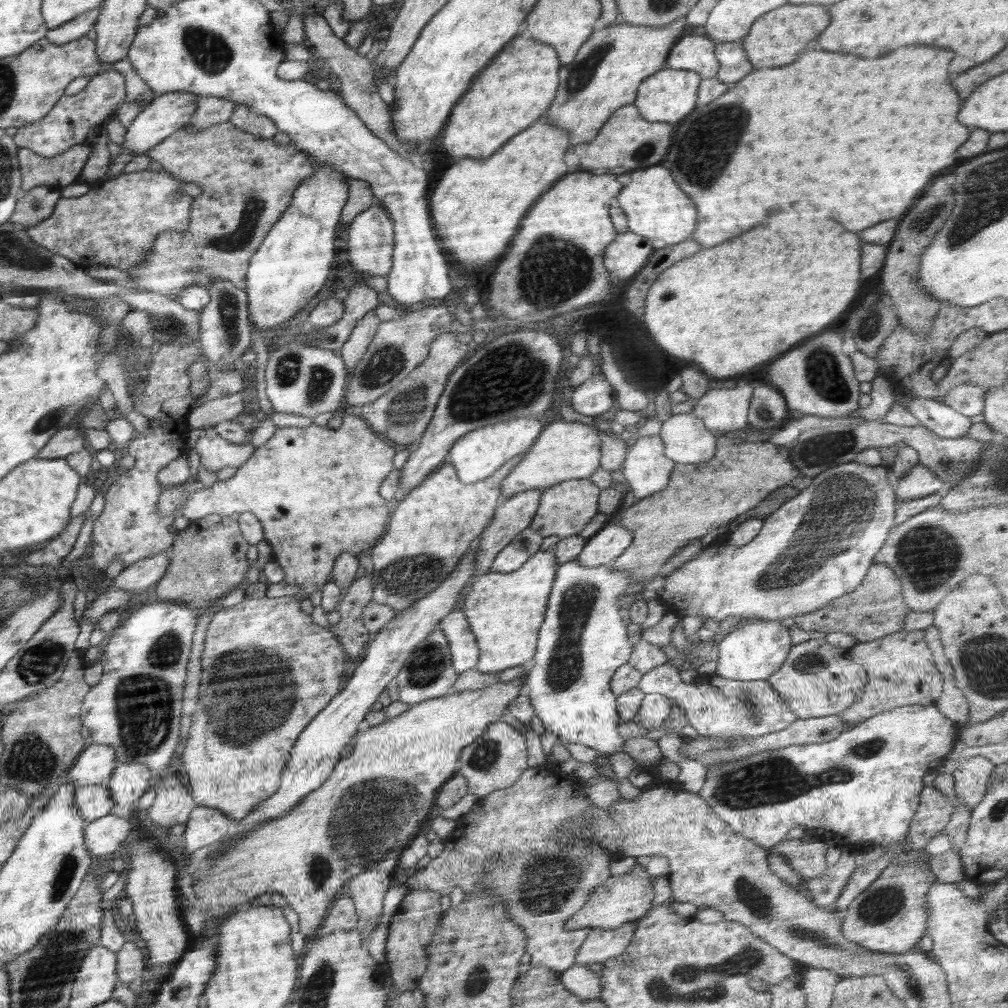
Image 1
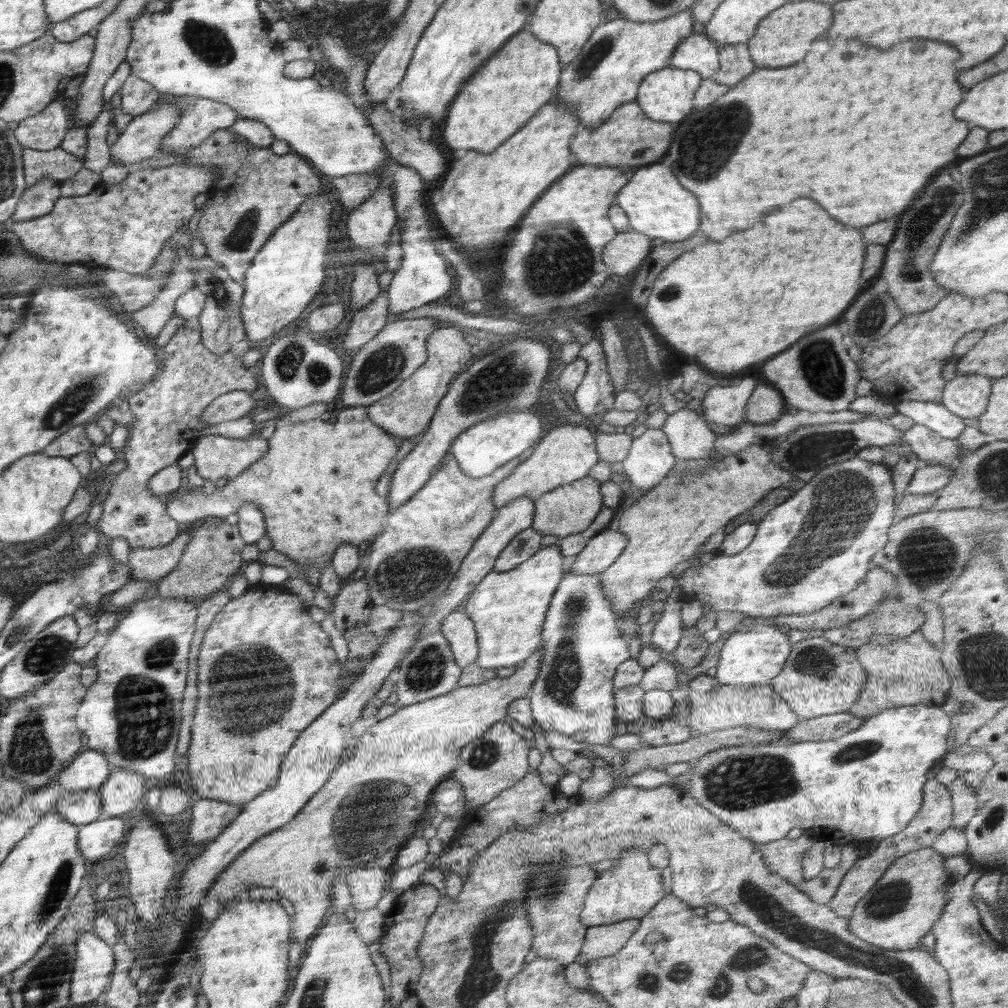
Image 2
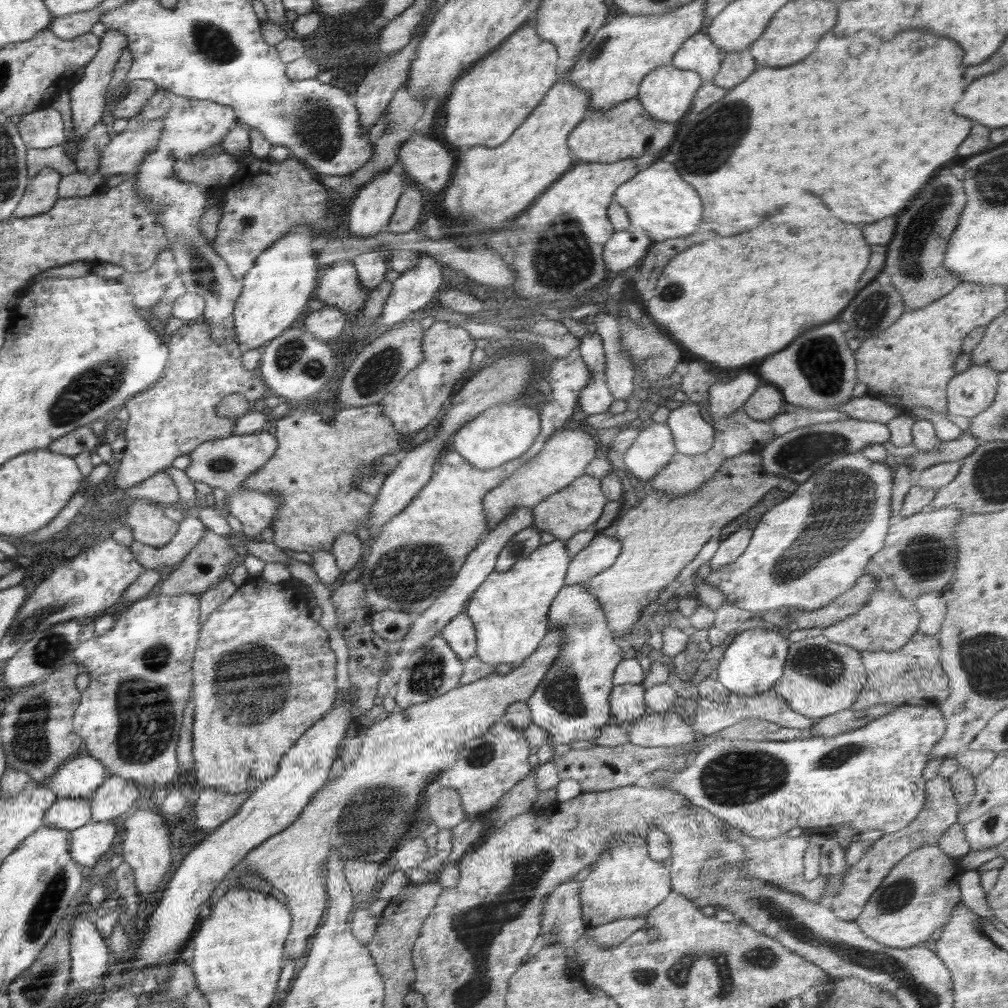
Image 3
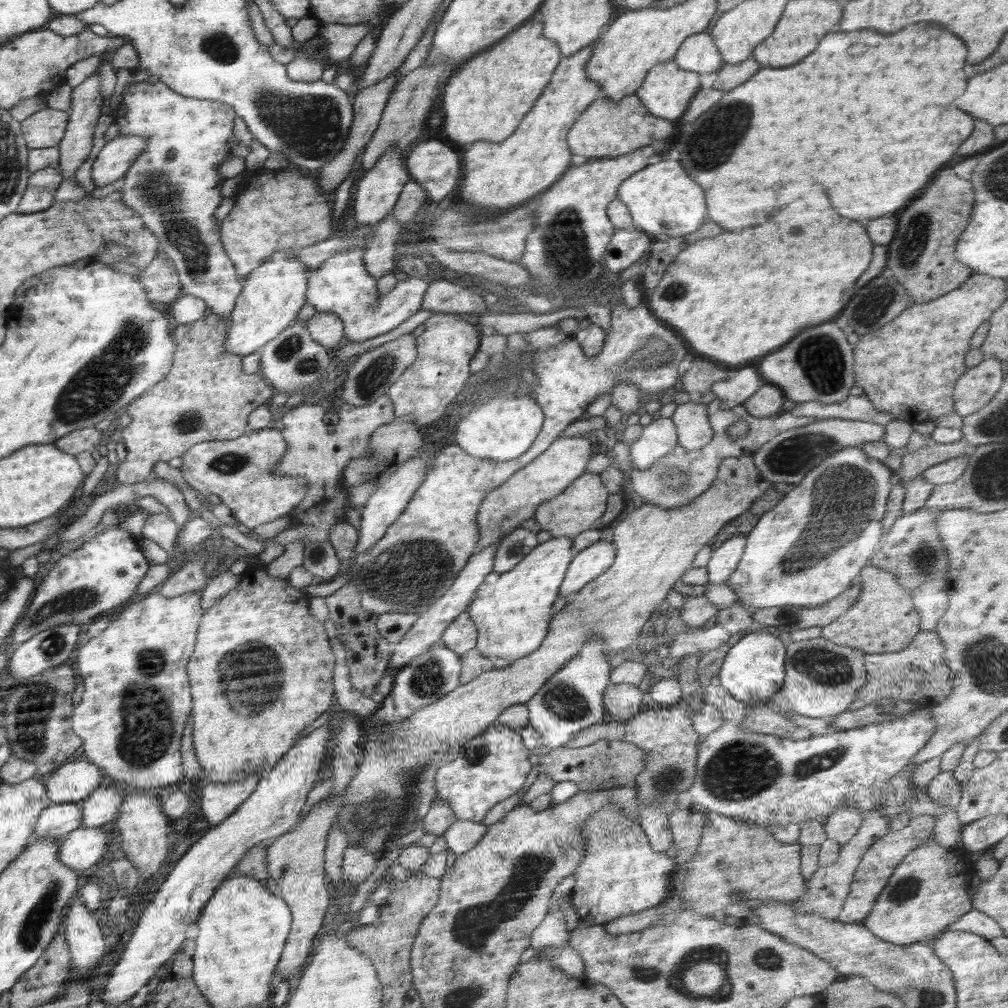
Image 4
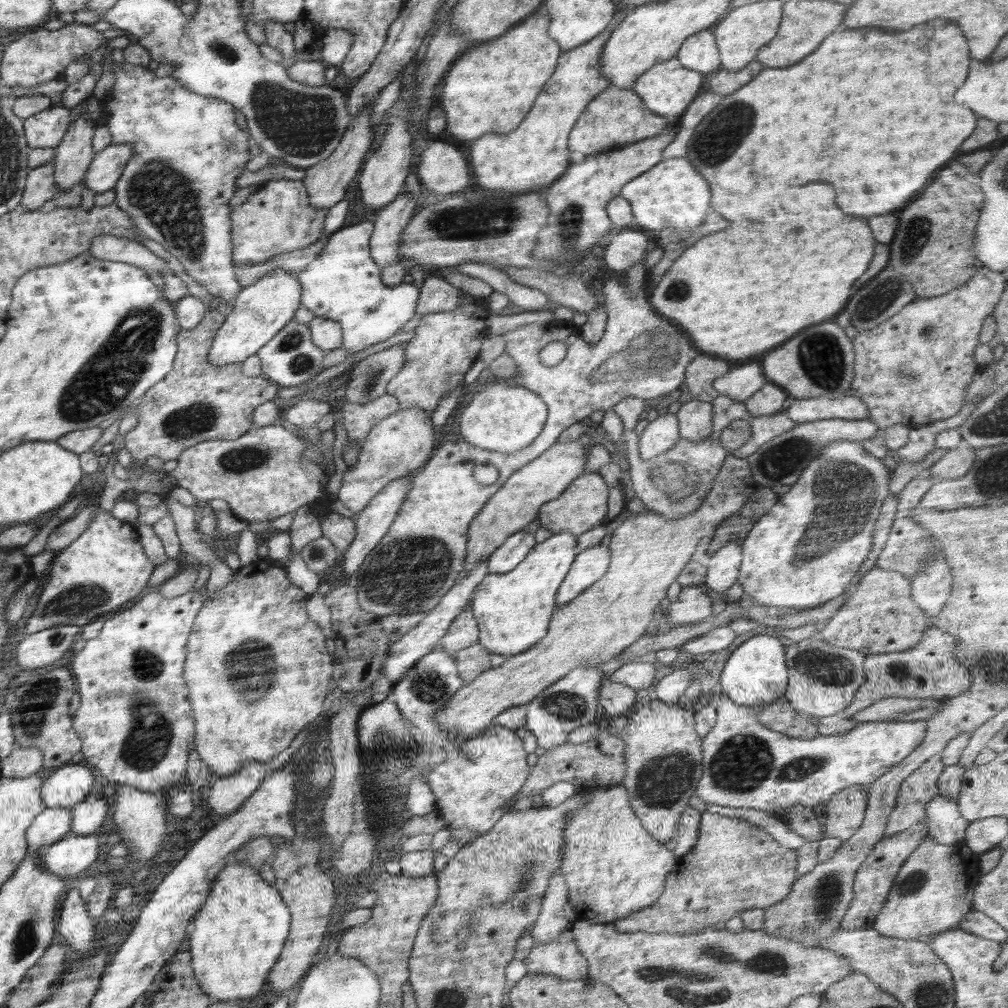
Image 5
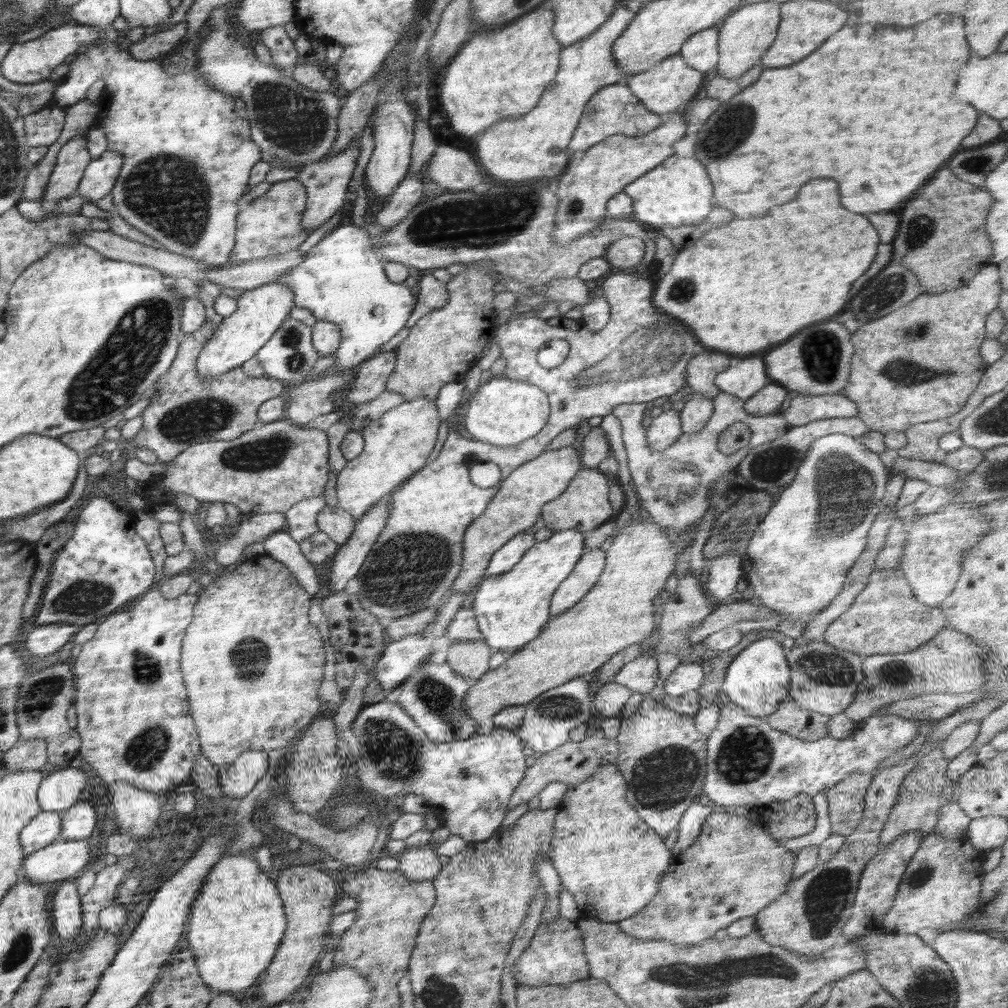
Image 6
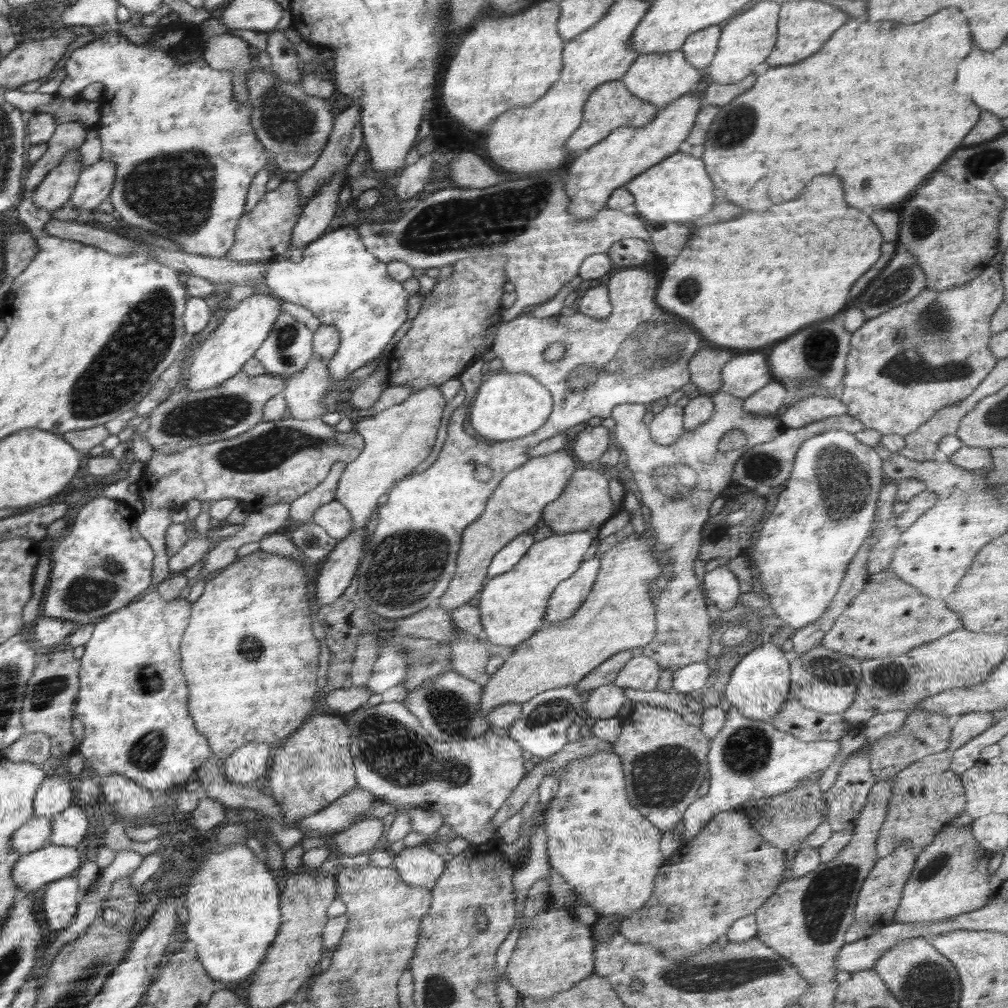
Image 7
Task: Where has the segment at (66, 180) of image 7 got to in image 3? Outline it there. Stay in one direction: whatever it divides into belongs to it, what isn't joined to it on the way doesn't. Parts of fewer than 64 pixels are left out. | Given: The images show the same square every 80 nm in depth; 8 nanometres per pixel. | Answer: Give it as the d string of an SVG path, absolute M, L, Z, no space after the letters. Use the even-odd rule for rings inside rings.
M116 29L105 30L105 35L102 37L102 46L93 60L85 66L85 71L82 80L75 83L70 90L71 110L74 122L74 136L72 137L73 145L78 140L78 136L86 134L93 128L95 124L101 122L102 112L104 112L104 105L106 98L106 90L111 82L113 70L118 59L123 56L123 52L127 48L128 39L122 31Z

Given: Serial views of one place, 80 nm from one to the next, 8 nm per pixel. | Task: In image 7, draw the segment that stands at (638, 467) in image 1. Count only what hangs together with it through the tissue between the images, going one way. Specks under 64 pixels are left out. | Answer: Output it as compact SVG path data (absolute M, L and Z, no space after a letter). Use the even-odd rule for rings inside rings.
M668 405L655 415L648 425L652 441L656 445L669 446L678 441L685 434L683 408L677 405Z

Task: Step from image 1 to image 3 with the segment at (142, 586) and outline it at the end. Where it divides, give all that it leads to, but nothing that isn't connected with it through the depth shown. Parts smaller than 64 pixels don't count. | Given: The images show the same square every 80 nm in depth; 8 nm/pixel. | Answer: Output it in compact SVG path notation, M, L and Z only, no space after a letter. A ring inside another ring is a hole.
M197 515L186 516L182 521L181 529L168 545L152 547L141 542L133 541L132 550L141 560L145 571L154 570L168 573L175 564L180 564L194 545L202 538L203 532L208 529Z

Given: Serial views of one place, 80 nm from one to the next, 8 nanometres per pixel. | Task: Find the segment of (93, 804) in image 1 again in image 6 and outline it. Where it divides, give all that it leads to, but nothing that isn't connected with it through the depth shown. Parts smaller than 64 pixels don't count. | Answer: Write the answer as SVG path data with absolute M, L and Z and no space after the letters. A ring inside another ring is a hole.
M42 811L23 829L20 840L26 856L59 840L63 825L61 811Z

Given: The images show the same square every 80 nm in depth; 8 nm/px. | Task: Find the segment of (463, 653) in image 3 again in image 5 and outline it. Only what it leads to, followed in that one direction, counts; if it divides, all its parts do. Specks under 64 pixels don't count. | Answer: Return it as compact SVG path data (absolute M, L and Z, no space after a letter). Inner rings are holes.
M471 610L462 611L439 640L439 647L450 653L472 646L477 642L479 630Z

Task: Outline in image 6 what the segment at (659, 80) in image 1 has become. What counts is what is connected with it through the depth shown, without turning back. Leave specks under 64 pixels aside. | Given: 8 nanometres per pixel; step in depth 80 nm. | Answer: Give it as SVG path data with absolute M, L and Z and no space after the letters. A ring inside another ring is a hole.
M673 54L648 70L628 77L625 81L634 96L637 96L648 110L660 115L681 110L691 104L700 88L703 75L699 70L690 68L682 56Z

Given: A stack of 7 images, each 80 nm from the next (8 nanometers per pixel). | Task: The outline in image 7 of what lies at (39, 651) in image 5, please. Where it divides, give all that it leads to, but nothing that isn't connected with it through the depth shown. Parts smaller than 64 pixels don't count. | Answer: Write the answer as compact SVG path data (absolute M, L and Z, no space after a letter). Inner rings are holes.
M40 617L34 628L34 646L40 651L55 648L64 636L76 632L79 627L79 623L64 618Z

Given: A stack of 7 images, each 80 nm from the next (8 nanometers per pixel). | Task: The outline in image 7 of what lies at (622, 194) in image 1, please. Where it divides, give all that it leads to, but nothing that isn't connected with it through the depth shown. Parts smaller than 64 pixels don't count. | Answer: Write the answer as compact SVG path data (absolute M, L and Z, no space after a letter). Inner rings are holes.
M680 151L642 171L626 184L626 188L633 196L633 211L651 228L663 226L675 230L679 225L686 226L708 214L714 206L714 186L703 159Z

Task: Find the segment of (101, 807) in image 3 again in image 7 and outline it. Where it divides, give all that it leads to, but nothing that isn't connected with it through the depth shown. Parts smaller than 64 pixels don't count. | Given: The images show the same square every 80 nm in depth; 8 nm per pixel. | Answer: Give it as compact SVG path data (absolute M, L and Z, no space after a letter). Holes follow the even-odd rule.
M79 803L52 816L52 832L48 844L56 846L76 846L88 832L88 818Z

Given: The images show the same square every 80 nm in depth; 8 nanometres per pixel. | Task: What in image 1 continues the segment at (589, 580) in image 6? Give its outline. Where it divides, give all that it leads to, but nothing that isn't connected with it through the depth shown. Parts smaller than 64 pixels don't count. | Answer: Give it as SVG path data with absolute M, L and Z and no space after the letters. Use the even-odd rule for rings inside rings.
M608 522L592 538L588 539L576 558L580 566L594 568L612 564L632 542L633 533L619 522Z

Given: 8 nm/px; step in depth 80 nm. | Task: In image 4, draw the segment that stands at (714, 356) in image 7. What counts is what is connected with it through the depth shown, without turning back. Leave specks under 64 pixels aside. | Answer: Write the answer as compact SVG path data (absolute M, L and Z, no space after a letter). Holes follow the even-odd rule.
M694 360L692 367L682 378L682 388L688 392L692 402L707 405L715 399L711 386L726 379L728 372L714 366L714 362Z

